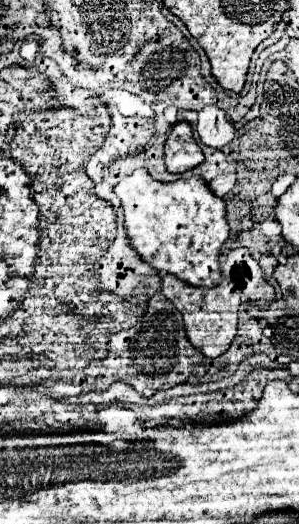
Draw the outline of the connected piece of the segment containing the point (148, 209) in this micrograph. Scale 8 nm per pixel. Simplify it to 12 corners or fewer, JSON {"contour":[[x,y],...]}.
{"contour":[[196,175],[116,185],[126,237],[156,271],[220,283],[226,207]]}

